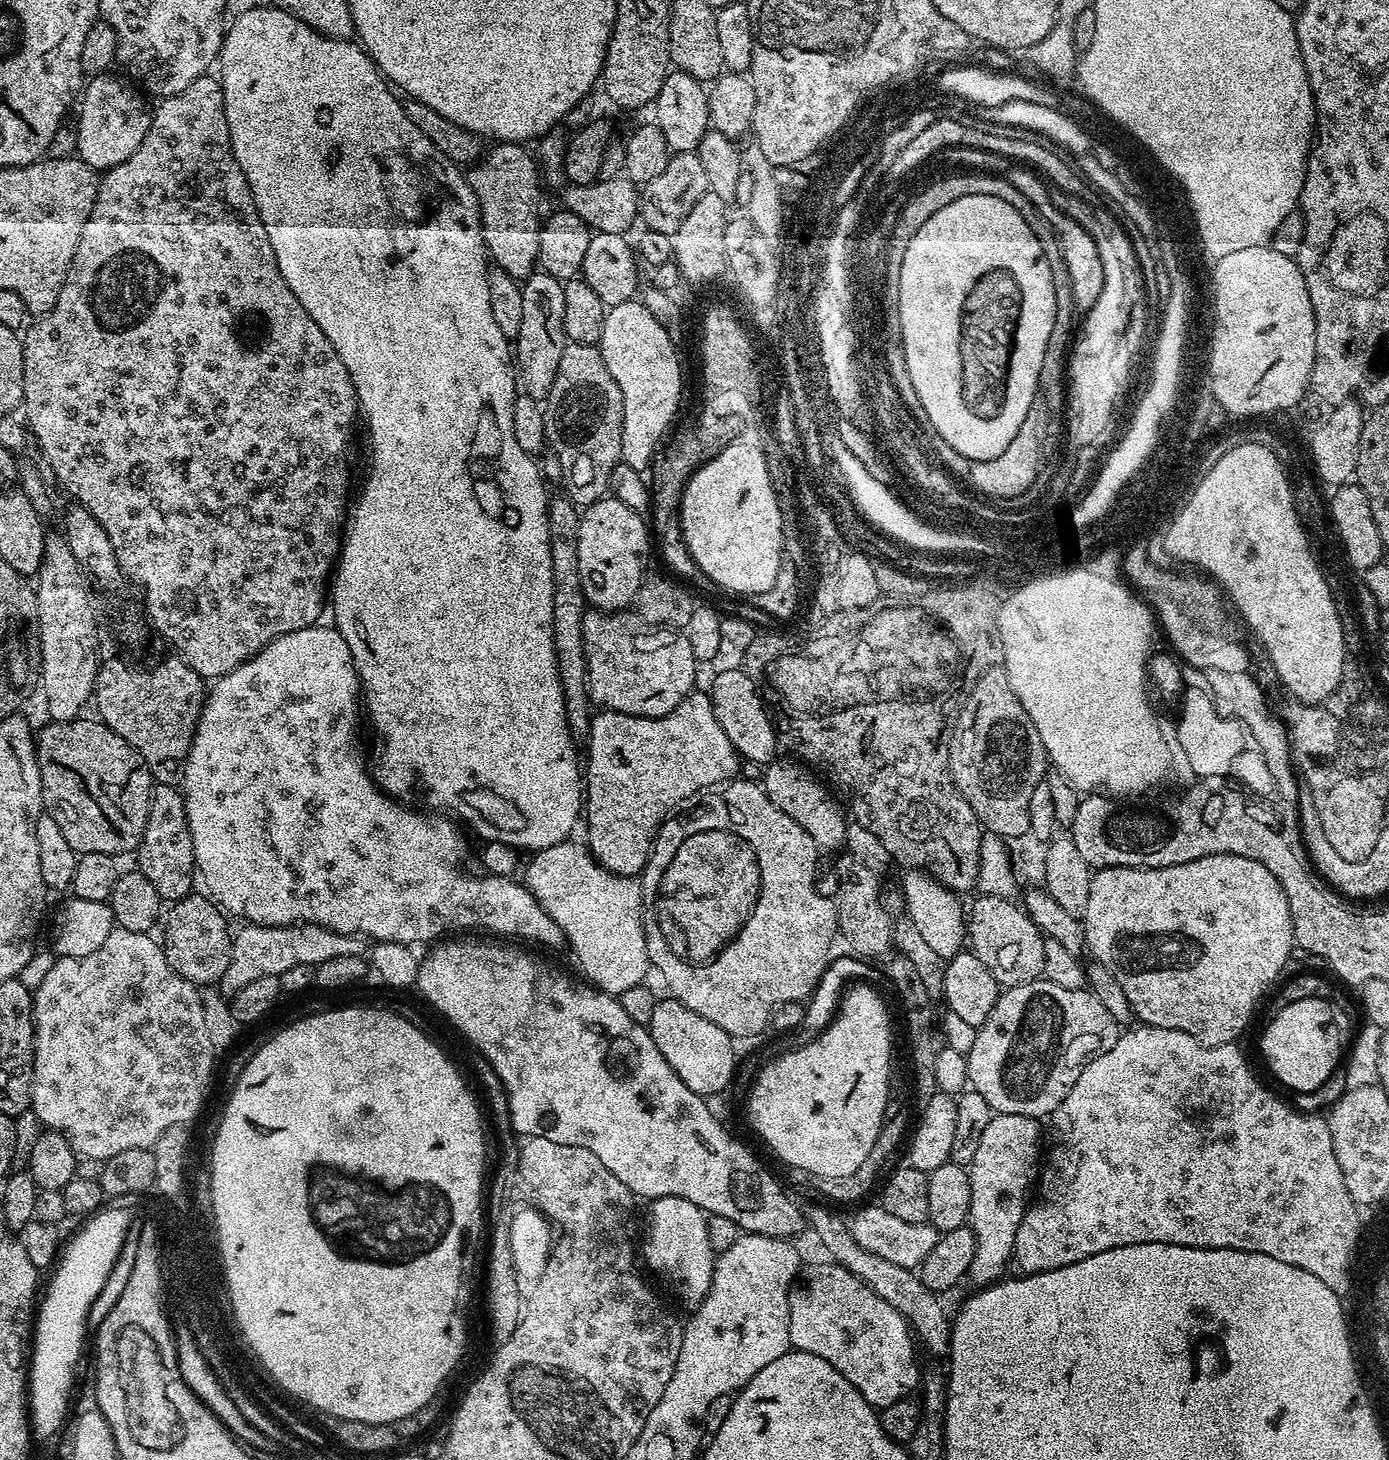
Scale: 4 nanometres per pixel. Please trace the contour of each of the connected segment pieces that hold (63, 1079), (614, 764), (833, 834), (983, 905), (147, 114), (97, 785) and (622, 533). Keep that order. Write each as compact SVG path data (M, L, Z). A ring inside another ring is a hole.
M116 926L98 950L86 957L61 956L50 966L50 974L42 981L42 986L34 990L32 997L32 1025L34 1042L32 1043L32 1102L30 1108L40 1119L45 1129L61 1132L75 1150L77 1157L109 1160L122 1150L151 1148L162 1138L171 1125L191 1124L196 1120L204 1099L208 1096L208 1087L212 1084L212 1063L218 1059L218 1053L212 1048L206 1019L203 1013L201 989L182 978L166 962L166 954L159 939L147 932L135 932Z
M700 691L689 692L682 702L678 702L678 706L674 706L674 710L670 710L670 714L658 718L607 710L597 711L592 716L586 737L586 847L599 864L614 874L639 877L648 857L652 855L652 841L661 824L669 819L673 811L671 808L690 799L692 795L695 797L705 790L728 783L740 771L741 757L730 738L726 738L722 726L718 726L712 697L707 691Z
M792 758L780 759L773 759L763 769L762 787L770 802L774 802L778 810L790 814L790 818L794 818L794 822L798 822L798 826L802 826L802 830L810 834L817 849L836 848L839 844L841 847L848 839L849 821L846 819L845 809L836 808L835 802L832 801L833 793L803 763Z
M977 895L972 909L966 912L966 944L976 955L978 962L994 974L996 983L1013 988L1041 979L1044 974L1044 941L1038 925L1015 899L1007 896Z
M93 75L89 79L91 81L85 83L80 96L82 104L78 118L76 152L79 159L97 170L120 165L134 154L146 136L152 113L151 107L148 108L142 100L143 95L131 83L108 75Z
M82 716L74 720L49 721L41 731L37 731L36 737L36 757L39 762L39 772L43 784L43 805L45 807L56 806L51 809L50 814L58 823L59 829L65 835L66 842L69 843L70 848L77 852L77 855L84 855L86 853L106 853L108 855L122 856L128 852L133 853L139 847L142 834L145 832L146 820L149 817L150 798L152 797L152 789L154 781L151 771L149 770L146 761L141 754L128 744L124 738L120 738L116 732L112 732L105 723L99 719L92 718L92 720Z
M605 498L595 500L579 513L577 534L578 574L582 574L584 599L593 609L618 612L633 603L646 578L650 528L641 513Z

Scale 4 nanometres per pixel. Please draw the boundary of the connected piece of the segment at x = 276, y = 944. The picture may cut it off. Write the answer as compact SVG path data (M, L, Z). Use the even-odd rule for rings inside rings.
M245 923L244 928L236 928L230 950L230 966L226 966L226 974L218 982L218 988L225 997L231 998L244 986L255 982L258 978L270 975L281 976L294 966L317 965L326 962L326 958L361 955L361 937L343 936L329 928L317 924L287 924L286 926L262 926Z

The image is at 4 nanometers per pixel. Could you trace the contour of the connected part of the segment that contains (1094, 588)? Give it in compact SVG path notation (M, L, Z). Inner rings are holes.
M1093 570L1078 571L1069 576L1062 574L1049 576L1047 580L1032 584L1027 590L1020 592L1014 605L1002 608L1000 618L1000 630L1004 635L1005 651L1008 654L1008 664L1003 670L1010 678L1010 686L1014 694L1018 694L1018 702L1022 702L1026 714L1030 714L1030 722L1034 722L1038 738L1042 738L1042 746L1048 752L1051 767L1084 794L1106 792L1111 788L1116 792L1135 791L1144 788L1145 785L1155 784L1164 776L1168 766L1168 752L1165 751L1164 744L1169 737L1160 729L1160 724L1156 721L1156 712L1148 701L1148 690L1150 691L1148 660L1154 648L1152 635L1158 632L1158 621L1148 604L1127 583L1119 580L1119 584L1118 581L1103 576L1104 574L1103 571Z

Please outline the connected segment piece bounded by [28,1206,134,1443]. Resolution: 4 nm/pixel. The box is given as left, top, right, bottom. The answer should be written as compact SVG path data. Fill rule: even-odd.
M105 1206L87 1217L81 1223L84 1225L77 1230L76 1237L63 1245L62 1255L51 1273L53 1276L48 1284L48 1293L44 1301L43 1296L39 1301L38 1315L34 1320L34 1343L30 1348L28 1382L30 1427L33 1439L39 1443L52 1437L55 1439L69 1419L70 1401L74 1396L72 1383L76 1380L76 1363L84 1348L87 1315L110 1276L133 1217L134 1212L130 1209L111 1206Z

